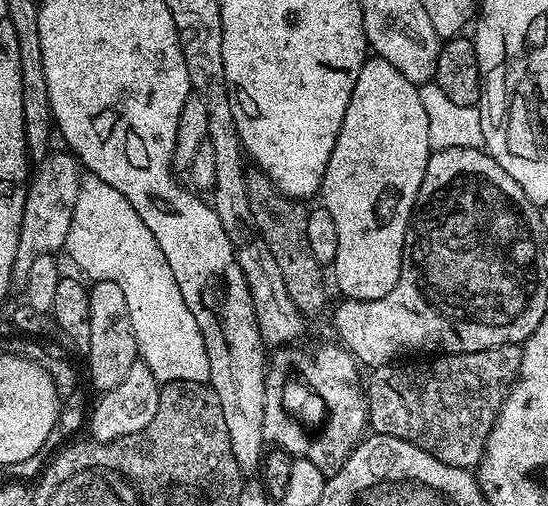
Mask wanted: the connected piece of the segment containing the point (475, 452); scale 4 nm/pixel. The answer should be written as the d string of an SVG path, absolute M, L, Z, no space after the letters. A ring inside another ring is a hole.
M499 345L496 349L487 349L486 351L474 351L473 353L445 353L443 355L433 356L431 359L420 359L417 365L404 365L408 363L393 363L391 365L380 365L377 369L371 370L366 377L366 396L368 398L368 420L372 433L385 433L394 435L403 441L414 443L422 447L434 459L446 463L450 467L471 470L478 465L480 458L484 456L484 444L488 441L488 436L492 430L492 424L496 422L496 414L500 412L500 406L504 403L504 398L508 396L508 391L512 387L520 372L520 345Z

